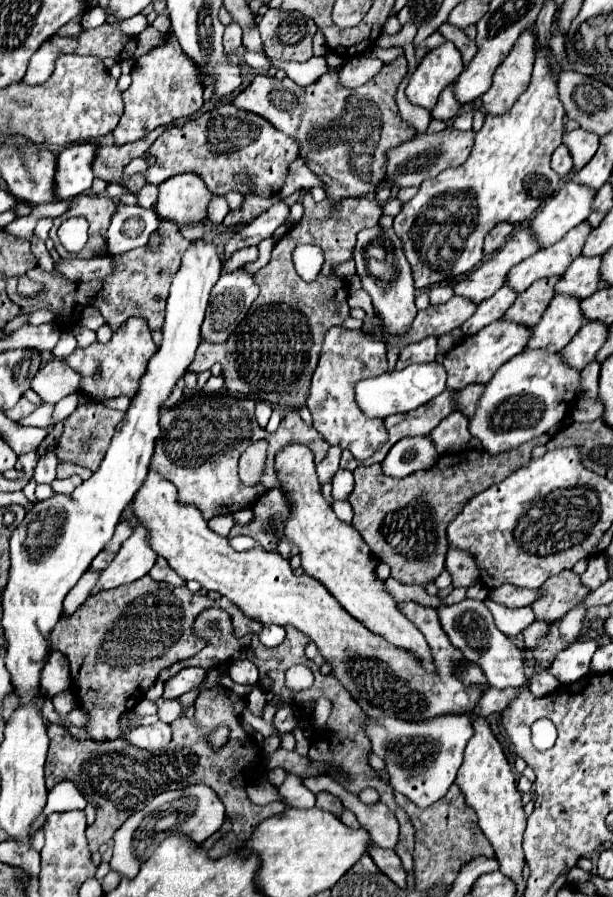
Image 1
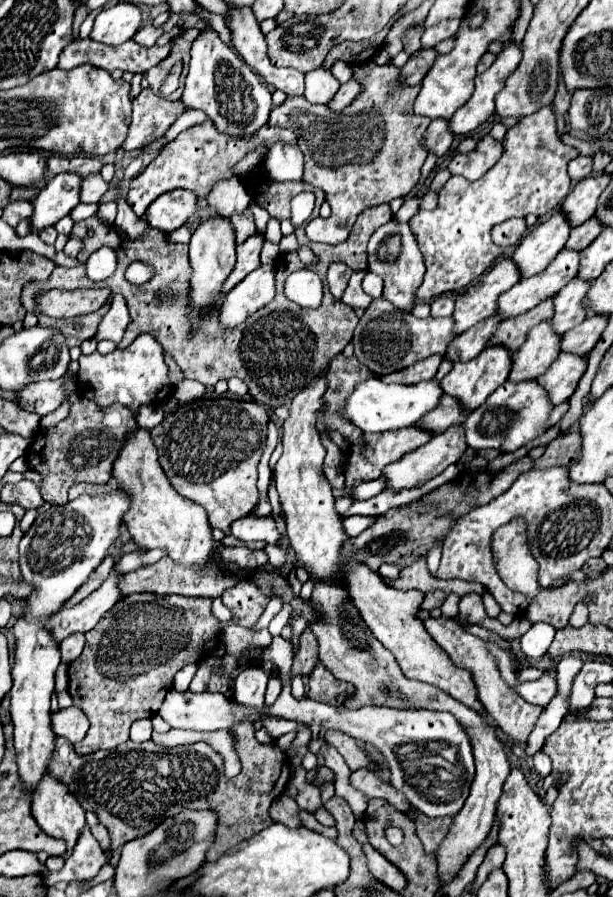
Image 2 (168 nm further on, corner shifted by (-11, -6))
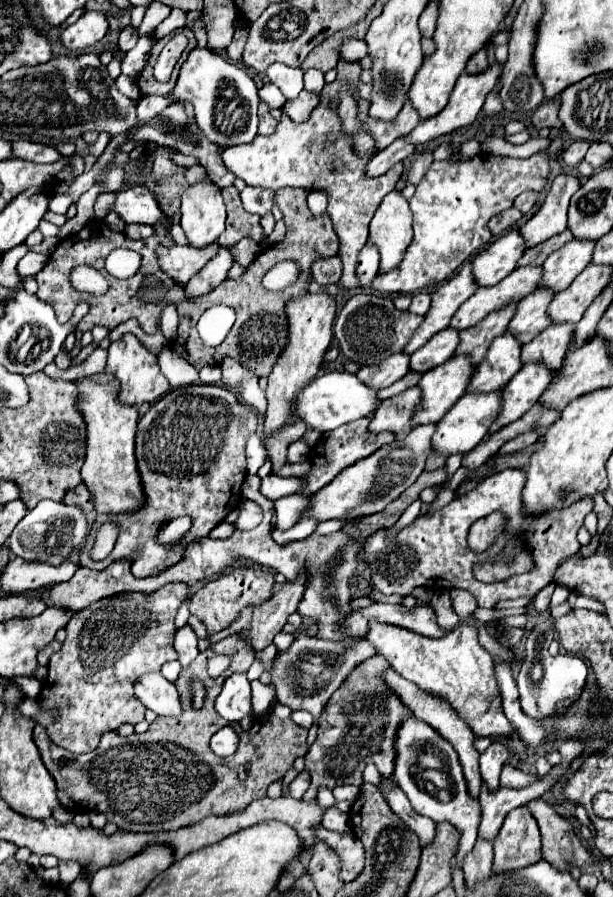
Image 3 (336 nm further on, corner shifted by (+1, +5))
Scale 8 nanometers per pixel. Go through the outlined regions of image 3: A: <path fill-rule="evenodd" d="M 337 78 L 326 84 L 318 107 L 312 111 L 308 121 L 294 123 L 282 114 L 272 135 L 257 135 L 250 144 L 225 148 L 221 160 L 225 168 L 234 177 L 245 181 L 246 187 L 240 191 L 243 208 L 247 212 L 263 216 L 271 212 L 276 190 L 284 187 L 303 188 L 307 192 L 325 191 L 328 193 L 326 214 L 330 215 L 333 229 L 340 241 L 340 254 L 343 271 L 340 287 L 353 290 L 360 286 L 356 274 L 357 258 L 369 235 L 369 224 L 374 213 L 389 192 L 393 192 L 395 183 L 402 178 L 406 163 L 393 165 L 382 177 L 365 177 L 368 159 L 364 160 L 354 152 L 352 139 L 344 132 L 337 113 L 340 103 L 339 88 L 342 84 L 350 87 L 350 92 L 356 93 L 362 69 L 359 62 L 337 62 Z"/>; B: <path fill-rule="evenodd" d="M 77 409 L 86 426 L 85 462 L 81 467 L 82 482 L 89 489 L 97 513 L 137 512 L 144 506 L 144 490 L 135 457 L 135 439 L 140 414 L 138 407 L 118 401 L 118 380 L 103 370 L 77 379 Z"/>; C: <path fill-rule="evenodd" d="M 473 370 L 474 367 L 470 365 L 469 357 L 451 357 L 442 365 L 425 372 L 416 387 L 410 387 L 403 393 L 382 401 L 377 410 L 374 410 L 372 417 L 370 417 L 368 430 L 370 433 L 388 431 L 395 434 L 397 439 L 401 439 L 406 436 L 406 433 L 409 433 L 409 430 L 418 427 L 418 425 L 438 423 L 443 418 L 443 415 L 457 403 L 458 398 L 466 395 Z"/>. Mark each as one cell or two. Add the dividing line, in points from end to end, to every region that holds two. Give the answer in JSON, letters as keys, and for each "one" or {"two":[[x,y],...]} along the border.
{"A":{"two":[[248,186],[262,186],[275,190]]},"B":"one","C":{"two":[[417,385],[420,391],[420,400],[409,422],[412,427]]}}

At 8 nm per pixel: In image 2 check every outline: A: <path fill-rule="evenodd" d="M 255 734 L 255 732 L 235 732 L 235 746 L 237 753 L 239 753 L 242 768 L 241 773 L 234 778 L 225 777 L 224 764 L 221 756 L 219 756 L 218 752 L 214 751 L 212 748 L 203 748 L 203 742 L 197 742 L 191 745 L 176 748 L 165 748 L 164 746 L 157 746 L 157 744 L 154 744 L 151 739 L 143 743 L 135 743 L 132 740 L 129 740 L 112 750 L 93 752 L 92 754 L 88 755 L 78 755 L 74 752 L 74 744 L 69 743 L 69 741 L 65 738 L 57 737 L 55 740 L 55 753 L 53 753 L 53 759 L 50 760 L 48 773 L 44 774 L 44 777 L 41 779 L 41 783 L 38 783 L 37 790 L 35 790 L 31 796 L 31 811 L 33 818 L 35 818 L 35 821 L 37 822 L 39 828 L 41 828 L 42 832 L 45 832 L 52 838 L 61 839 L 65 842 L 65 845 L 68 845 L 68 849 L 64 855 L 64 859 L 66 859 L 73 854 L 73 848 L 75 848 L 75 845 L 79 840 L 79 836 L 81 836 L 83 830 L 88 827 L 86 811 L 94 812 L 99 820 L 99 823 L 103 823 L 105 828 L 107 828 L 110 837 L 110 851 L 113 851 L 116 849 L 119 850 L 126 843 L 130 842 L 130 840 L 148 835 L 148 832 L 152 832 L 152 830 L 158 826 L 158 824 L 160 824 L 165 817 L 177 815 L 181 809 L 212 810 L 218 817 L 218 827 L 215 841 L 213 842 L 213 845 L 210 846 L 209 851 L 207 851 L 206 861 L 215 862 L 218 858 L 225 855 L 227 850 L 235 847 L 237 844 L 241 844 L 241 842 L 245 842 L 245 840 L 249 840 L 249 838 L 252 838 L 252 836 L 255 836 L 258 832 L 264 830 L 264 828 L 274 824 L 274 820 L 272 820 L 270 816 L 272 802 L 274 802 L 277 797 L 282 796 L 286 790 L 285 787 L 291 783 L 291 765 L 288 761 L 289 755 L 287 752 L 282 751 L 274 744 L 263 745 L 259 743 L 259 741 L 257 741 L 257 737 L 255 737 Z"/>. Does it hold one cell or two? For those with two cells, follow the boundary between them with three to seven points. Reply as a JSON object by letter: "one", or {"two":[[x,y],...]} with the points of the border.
{"A":{"two":[[47,774],[62,784],[86,810]]}}

